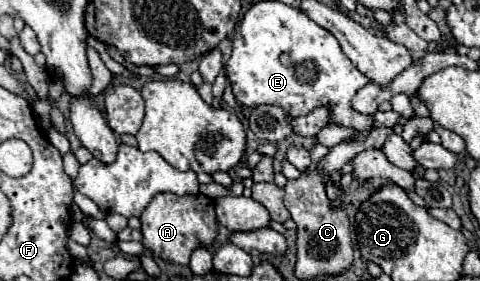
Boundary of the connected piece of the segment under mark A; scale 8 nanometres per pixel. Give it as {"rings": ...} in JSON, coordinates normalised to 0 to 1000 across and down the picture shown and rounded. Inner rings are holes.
{"rings":[[[356,683],[327,690],[315,726],[294,762],[294,826],[302,883],[352,932],[394,940],[398,897],[415,875],[435,875],[448,854],[448,726],[427,690],[410,698],[369,698]]]}

